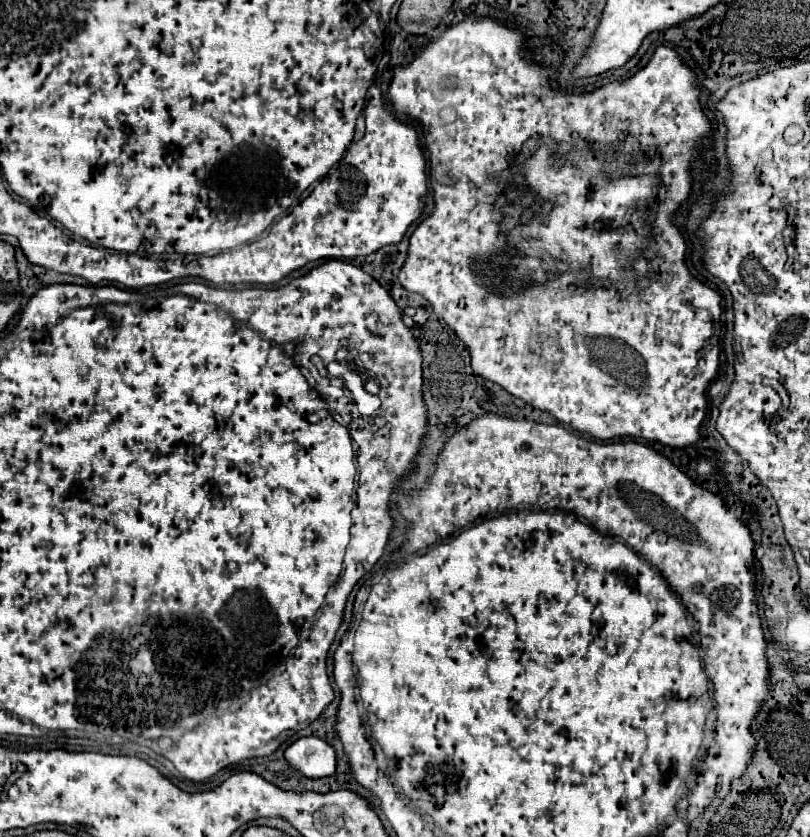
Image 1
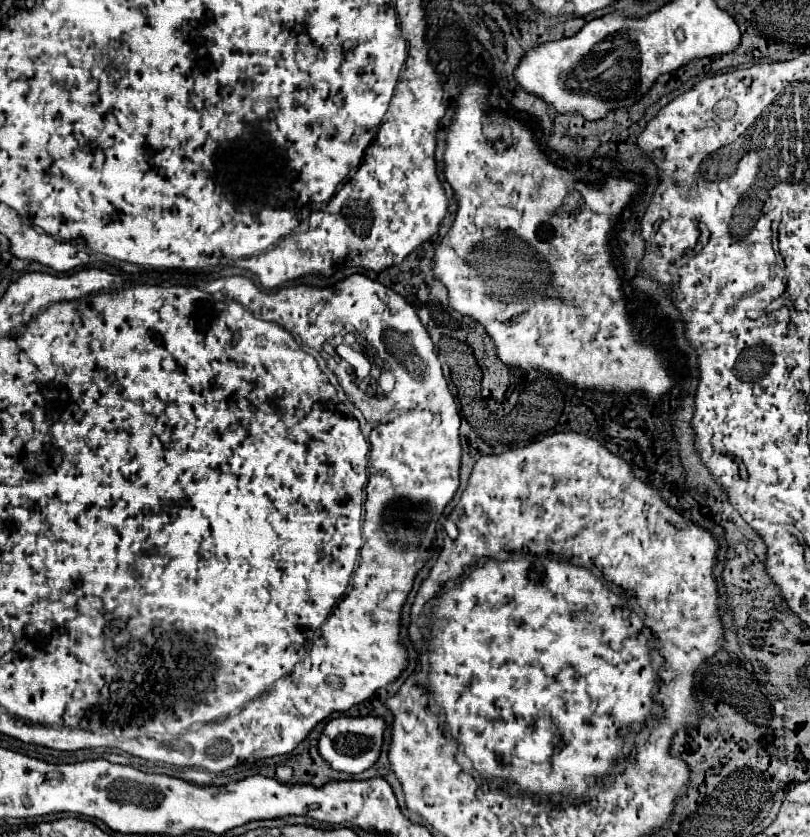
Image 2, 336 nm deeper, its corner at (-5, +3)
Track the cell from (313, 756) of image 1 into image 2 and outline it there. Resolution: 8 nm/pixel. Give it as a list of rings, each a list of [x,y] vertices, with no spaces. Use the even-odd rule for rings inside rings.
[[[372,715],[330,719],[328,725],[322,731],[320,741],[318,741],[320,755],[336,771],[344,771],[344,773],[350,773],[350,775],[362,773],[378,761],[380,751],[382,751],[382,743],[384,743],[384,729],[386,729],[386,721],[382,717],[372,717]]]

